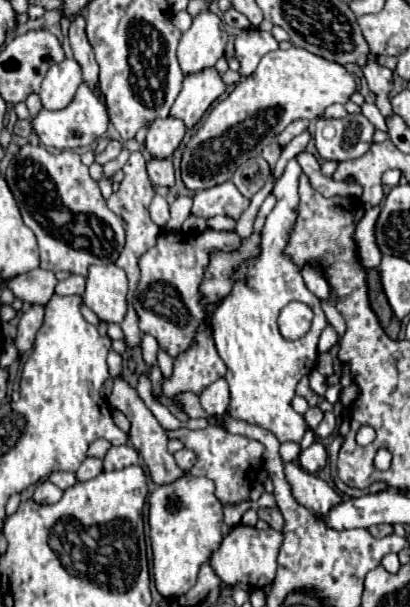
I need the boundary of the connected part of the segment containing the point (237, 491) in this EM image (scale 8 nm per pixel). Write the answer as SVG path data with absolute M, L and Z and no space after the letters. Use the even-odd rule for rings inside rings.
M208 426L204 430L190 430L190 428L178 428L178 430L168 430L168 438L180 440L186 448L196 452L198 462L192 466L190 474L192 476L204 476L210 478L216 486L216 498L222 504L228 502L240 502L240 500L249 499L252 480L258 476L260 466L262 466L262 454L264 446L256 440L244 438L230 434L224 428L218 426Z

